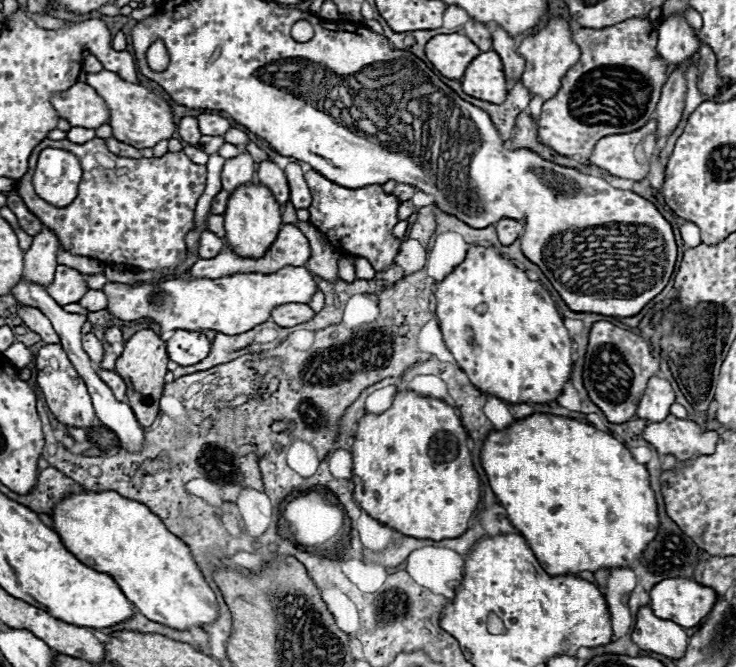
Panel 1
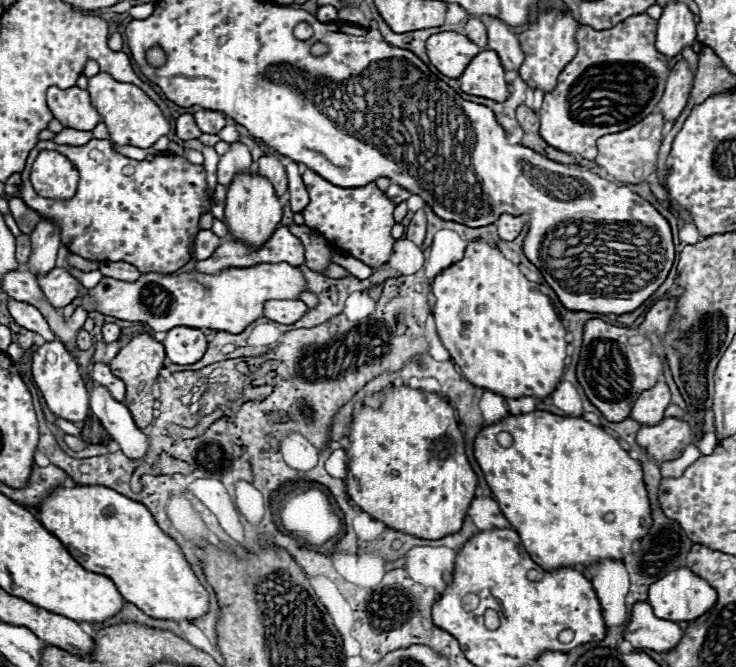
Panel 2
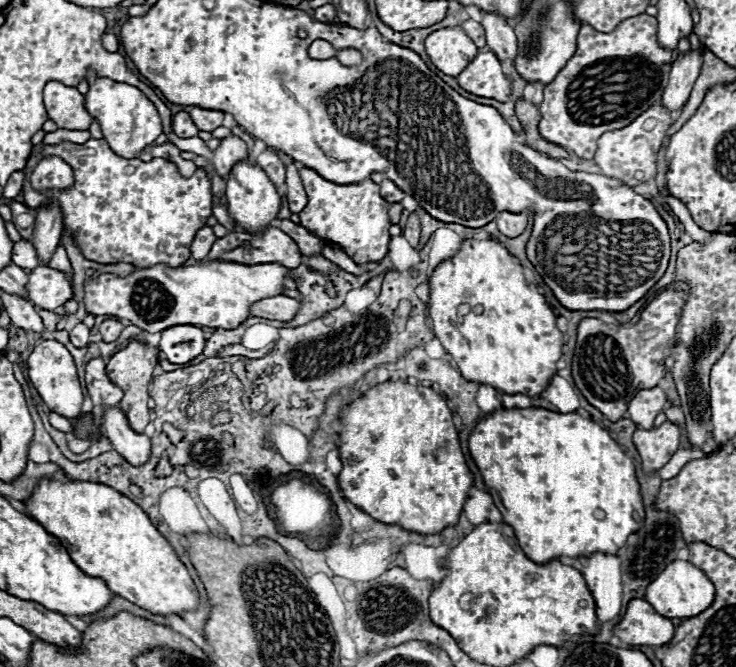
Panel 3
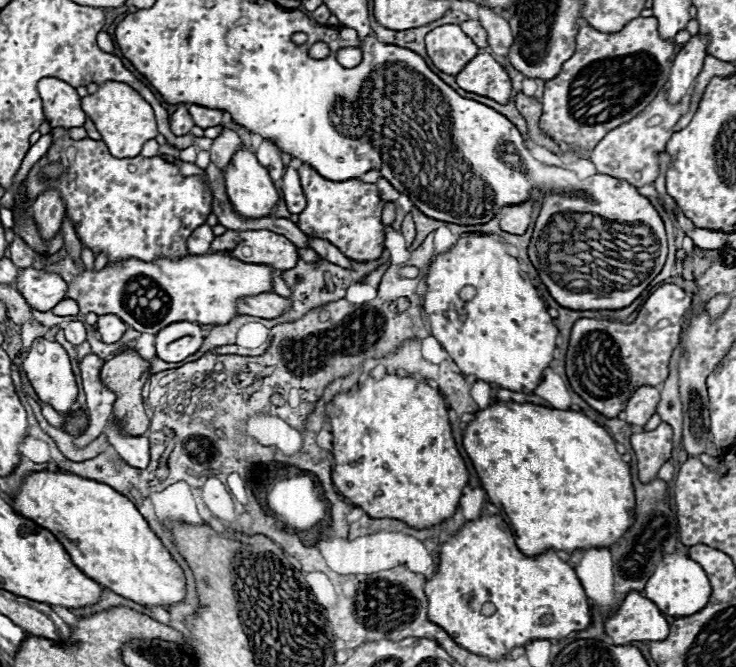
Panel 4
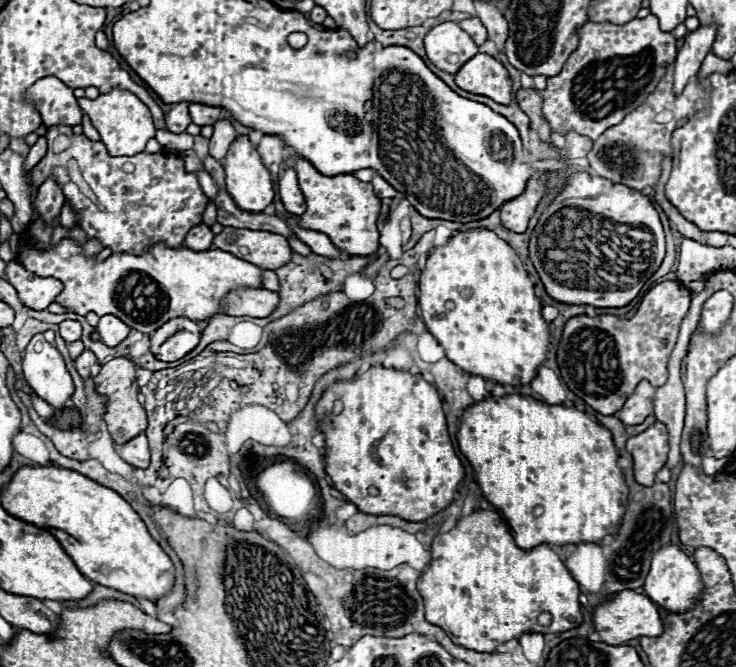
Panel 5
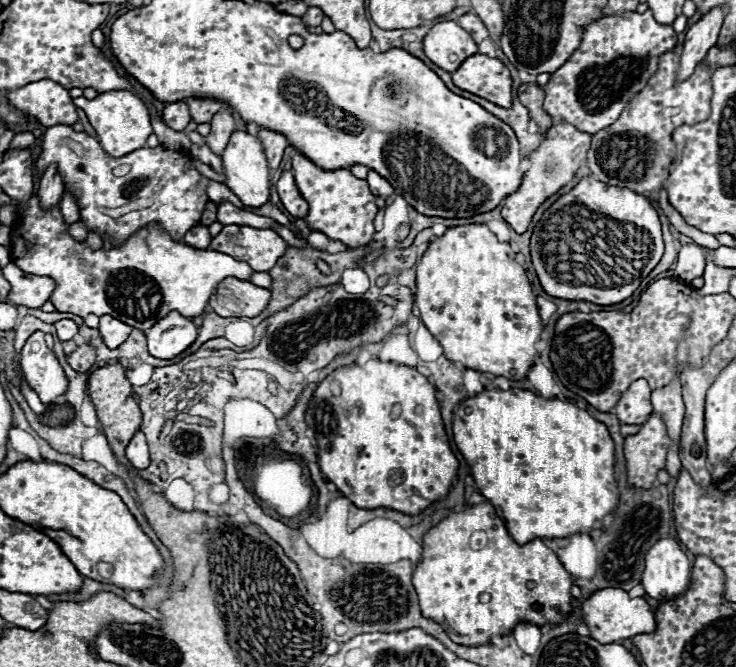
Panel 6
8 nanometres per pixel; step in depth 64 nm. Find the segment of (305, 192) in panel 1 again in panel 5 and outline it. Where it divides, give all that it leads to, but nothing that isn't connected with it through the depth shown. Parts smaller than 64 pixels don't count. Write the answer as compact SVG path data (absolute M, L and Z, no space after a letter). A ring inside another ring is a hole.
M288 168L284 172L284 176L280 178L278 192L280 192L280 198L282 198L288 212L300 216L306 210L306 202L304 202L304 196L302 196L300 188L298 188L298 178L296 178L294 168Z

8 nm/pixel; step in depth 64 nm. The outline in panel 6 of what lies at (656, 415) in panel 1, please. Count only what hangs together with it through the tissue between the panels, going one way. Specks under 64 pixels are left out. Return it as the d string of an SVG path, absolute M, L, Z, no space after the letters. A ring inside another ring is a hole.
M644 378L632 382L632 386L622 394L612 414L616 414L622 424L644 424L652 414L650 394L652 388Z

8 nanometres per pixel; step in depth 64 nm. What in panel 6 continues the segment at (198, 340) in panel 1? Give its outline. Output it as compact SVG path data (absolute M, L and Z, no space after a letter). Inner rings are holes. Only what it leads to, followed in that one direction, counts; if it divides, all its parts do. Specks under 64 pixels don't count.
M168 314L152 330L146 332L148 352L162 360L172 360L194 344L198 328L190 318L180 314Z

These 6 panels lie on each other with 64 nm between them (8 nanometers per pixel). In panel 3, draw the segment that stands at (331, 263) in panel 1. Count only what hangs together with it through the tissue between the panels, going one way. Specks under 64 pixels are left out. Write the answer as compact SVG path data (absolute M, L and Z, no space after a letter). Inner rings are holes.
M274 220L270 226L280 228L280 230L284 230L290 238L294 238L306 258L310 258L310 256L314 256L314 254L322 254L322 248L326 246L326 242L324 242L322 238L310 234L304 226L298 226L298 224L294 224L292 220Z

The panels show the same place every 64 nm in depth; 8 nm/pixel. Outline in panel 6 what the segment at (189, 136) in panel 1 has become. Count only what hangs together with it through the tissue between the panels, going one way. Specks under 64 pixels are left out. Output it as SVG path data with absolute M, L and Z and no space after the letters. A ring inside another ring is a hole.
M174 102L174 104L168 104L162 112L162 120L166 126L170 126L172 130L176 132L182 132L188 122L190 122L190 112L188 112L188 106L186 102Z

